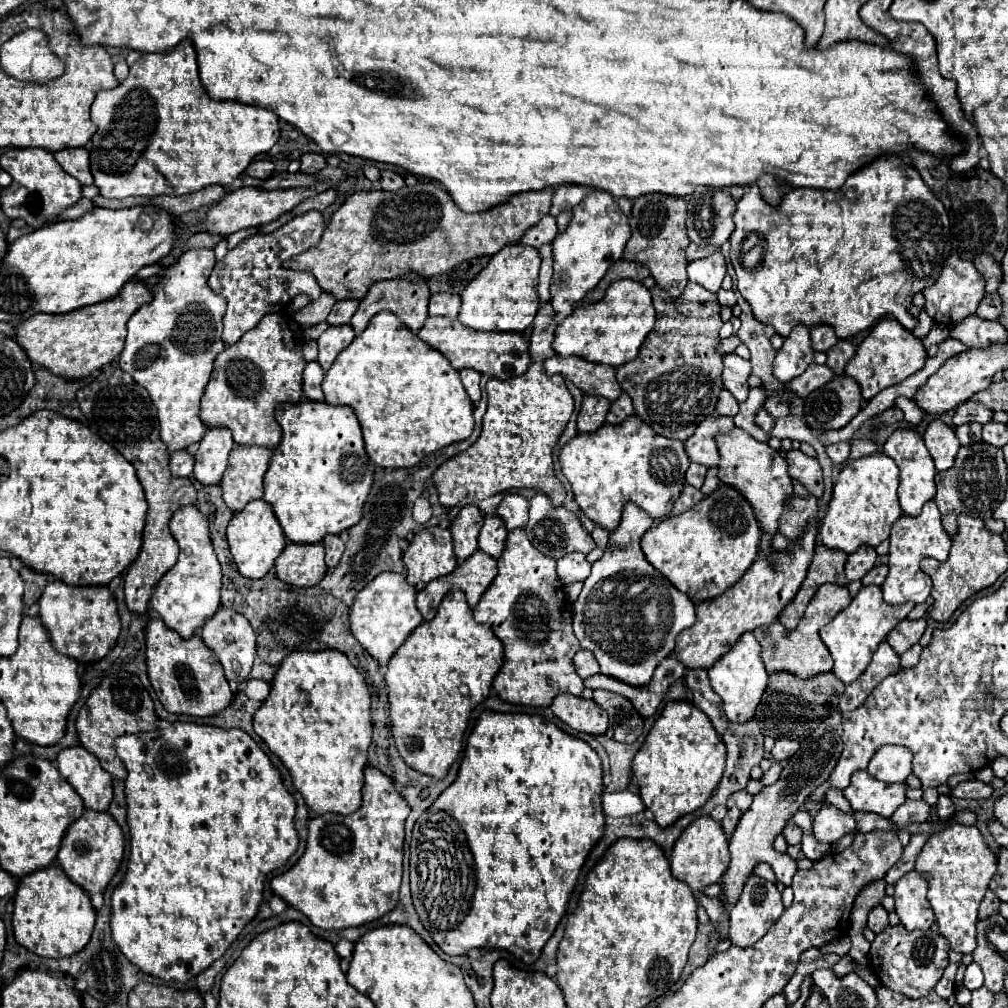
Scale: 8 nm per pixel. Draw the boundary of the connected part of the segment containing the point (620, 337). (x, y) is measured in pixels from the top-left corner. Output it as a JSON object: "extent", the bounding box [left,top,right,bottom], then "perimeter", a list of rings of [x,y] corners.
{"extent":[552,281,656,367],"perimeter":[[[616,281],[610,285],[602,301],[574,309],[562,321],[562,325],[556,327],[552,349],[562,357],[576,355],[592,363],[618,367],[638,355],[638,349],[646,335],[652,331],[654,321],[656,311],[652,307],[648,289],[636,281]]]}

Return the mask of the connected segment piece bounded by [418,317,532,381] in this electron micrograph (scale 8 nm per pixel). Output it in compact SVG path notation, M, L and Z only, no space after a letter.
M428 317L418 331L418 337L430 345L432 349L440 351L454 369L474 369L478 373L486 373L500 381L526 373L528 365L532 363L528 353L528 341L524 333L482 333L468 329L458 319L444 319L444 317Z

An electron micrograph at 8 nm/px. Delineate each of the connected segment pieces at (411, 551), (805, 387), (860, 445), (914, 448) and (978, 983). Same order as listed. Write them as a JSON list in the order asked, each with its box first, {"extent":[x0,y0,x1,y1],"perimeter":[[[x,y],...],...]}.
[{"extent":[404,527,458,587],"perimeter":[[[442,527],[422,529],[404,551],[404,565],[406,581],[414,587],[452,573],[458,565],[458,559],[452,549],[450,531]]]},{"extent":[788,363,834,397],"perimeter":[[[812,363],[802,375],[798,375],[796,379],[792,379],[788,383],[788,389],[794,391],[798,397],[806,397],[808,393],[812,393],[814,389],[822,387],[826,381],[830,381],[834,377],[834,373],[830,373],[830,369],[826,365],[816,365]]]},{"extent":[840,440,881,469],"perimeter":[[[852,440],[850,457],[844,463],[841,464],[840,469],[842,469],[842,467],[846,465],[846,463],[854,461],[854,459],[858,459],[860,457],[873,454],[879,451],[881,451],[881,447],[870,440]]]},{"extent":[882,429,936,517],"perimeter":[[[896,429],[888,441],[882,445],[882,451],[894,459],[894,463],[900,469],[900,487],[898,487],[898,497],[900,497],[900,507],[904,511],[904,515],[916,517],[924,503],[934,499],[936,495],[936,485],[934,485],[934,477],[936,477],[936,469],[934,469],[934,461],[922,441],[922,437],[912,431],[912,429]]]},{"extent":[964,963,984,991],"perimeter":[[[970,963],[970,965],[966,967],[964,985],[966,985],[970,991],[974,991],[974,989],[982,987],[982,983],[984,983],[984,975],[982,975],[982,969],[980,969],[980,965],[978,965],[978,963]]]}]

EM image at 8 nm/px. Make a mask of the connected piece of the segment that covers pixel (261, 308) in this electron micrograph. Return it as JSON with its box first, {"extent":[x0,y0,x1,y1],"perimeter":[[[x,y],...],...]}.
{"extent":[208,211,326,345],"perimeter":[[[308,211],[306,215],[288,221],[284,227],[280,227],[274,233],[268,235],[256,233],[240,241],[232,251],[228,251],[228,255],[222,261],[216,263],[208,279],[208,285],[216,293],[222,293],[228,301],[228,309],[224,315],[224,333],[222,333],[222,341],[226,345],[236,343],[246,331],[256,327],[264,315],[284,311],[294,295],[306,293],[312,301],[320,297],[322,291],[310,273],[284,269],[282,263],[294,255],[300,255],[316,247],[322,237],[324,225],[326,223],[320,213]]]}

